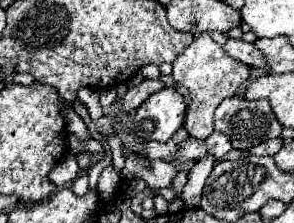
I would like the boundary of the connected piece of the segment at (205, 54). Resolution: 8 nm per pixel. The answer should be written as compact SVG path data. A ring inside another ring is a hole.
M206 35L196 37L194 43L190 47L186 47L186 51L182 51L182 55L178 55L178 59L172 63L172 67L174 67L174 71L172 71L174 81L178 85L186 87L190 91L190 97L192 97L192 103L190 103L184 127L190 133L190 137L204 141L214 131L214 119L212 117L214 117L216 107L224 99L236 95L236 91L248 81L250 67L240 63L240 61L230 59L222 51L222 45L214 43Z

